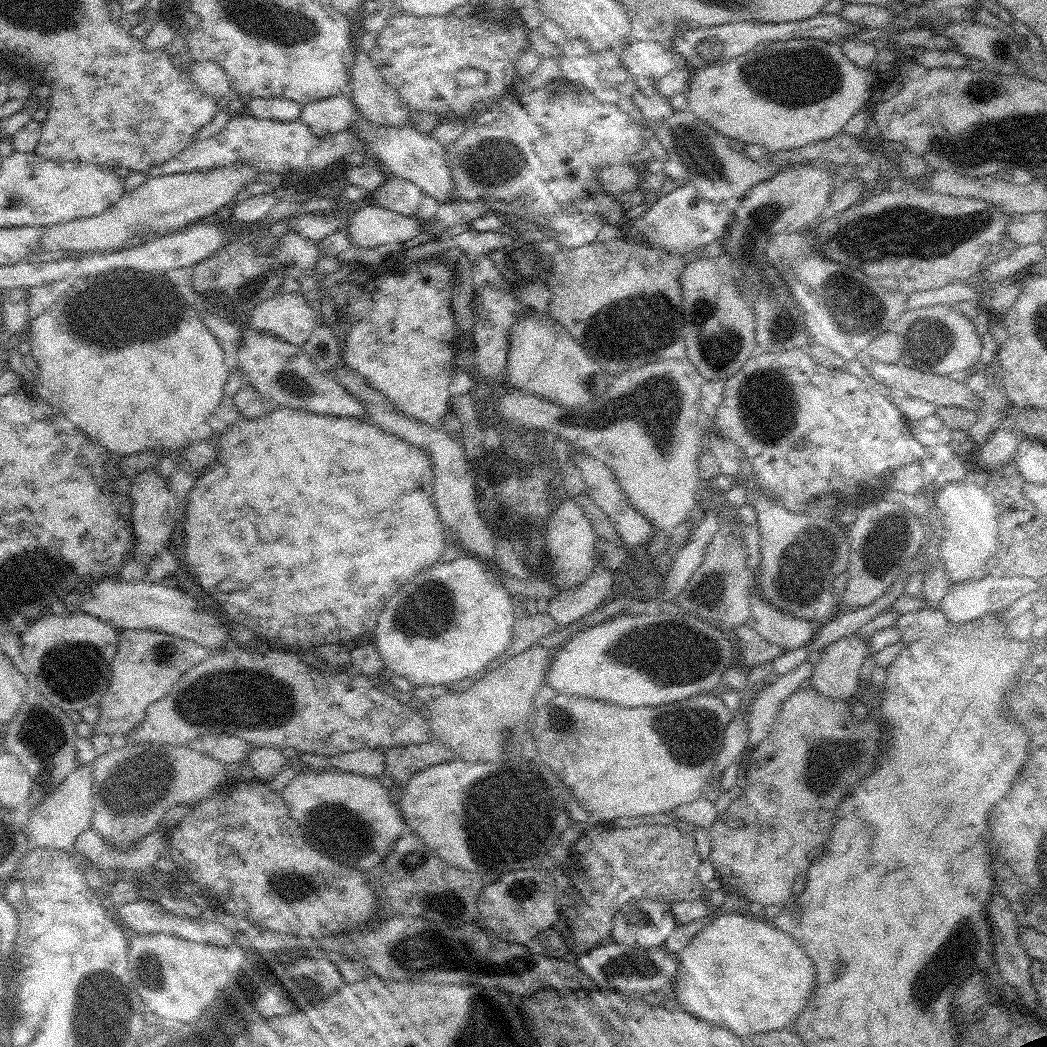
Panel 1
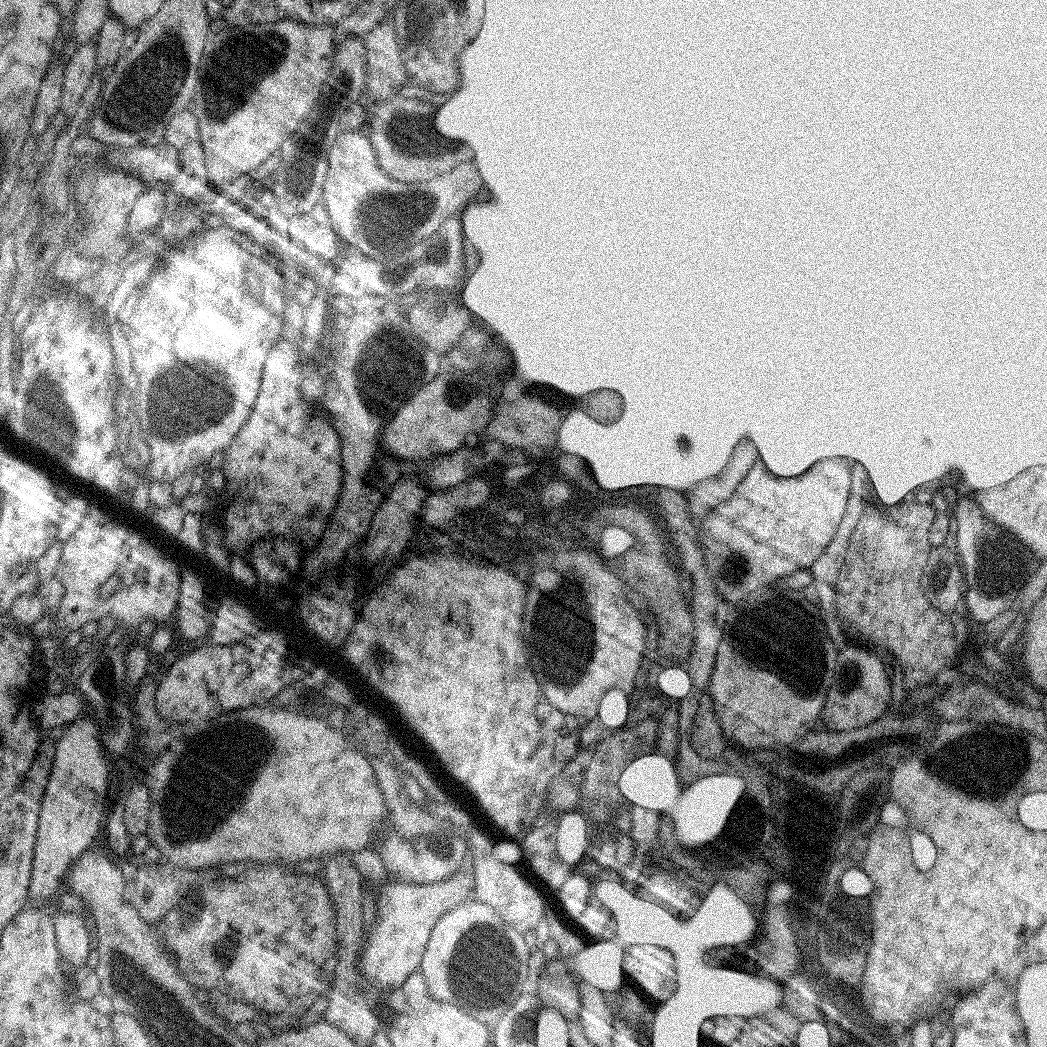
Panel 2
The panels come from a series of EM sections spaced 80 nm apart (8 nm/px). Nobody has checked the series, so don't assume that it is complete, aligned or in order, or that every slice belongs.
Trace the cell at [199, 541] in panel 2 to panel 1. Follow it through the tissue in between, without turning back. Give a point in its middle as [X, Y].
[374, 227]

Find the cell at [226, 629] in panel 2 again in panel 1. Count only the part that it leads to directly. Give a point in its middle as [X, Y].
[291, 316]

